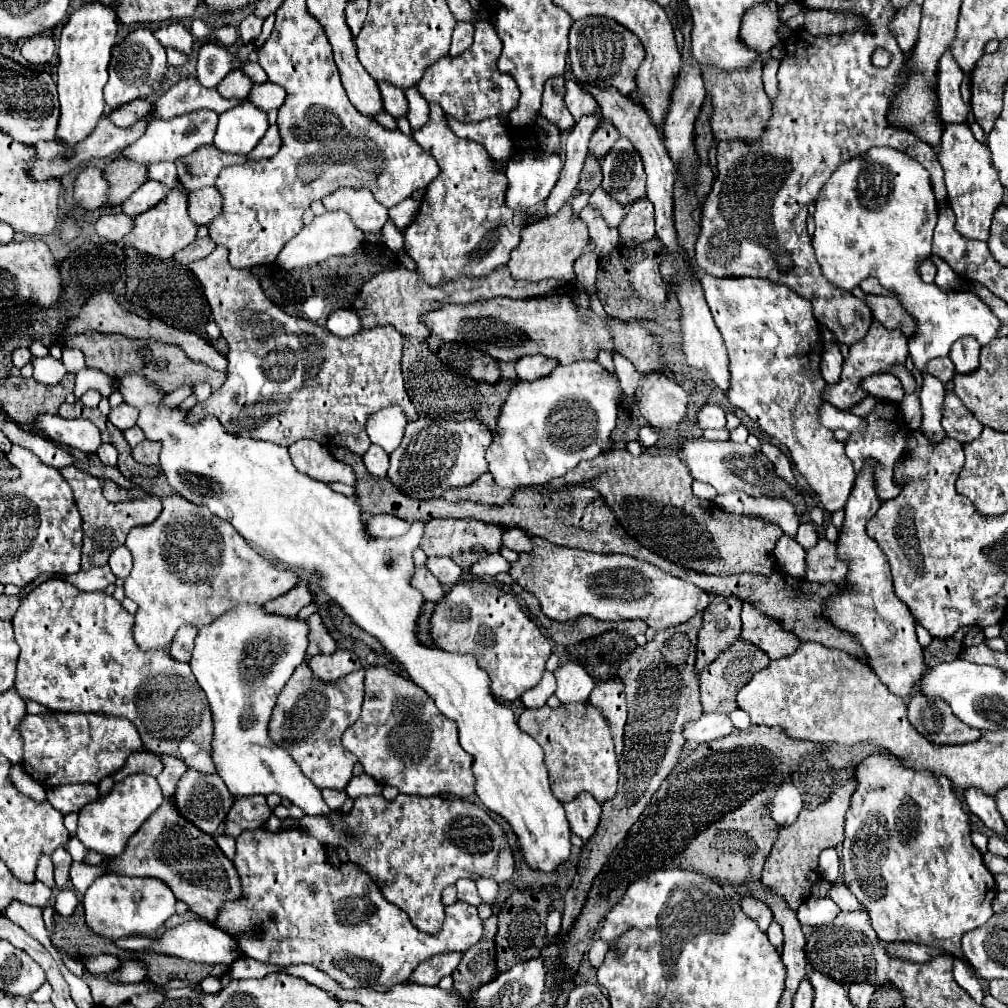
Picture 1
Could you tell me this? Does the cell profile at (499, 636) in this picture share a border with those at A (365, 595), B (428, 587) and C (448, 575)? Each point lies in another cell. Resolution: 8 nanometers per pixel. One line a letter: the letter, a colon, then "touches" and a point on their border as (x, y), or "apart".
A: touches (477, 663)
B: touches (442, 597)
C: touches (456, 583)

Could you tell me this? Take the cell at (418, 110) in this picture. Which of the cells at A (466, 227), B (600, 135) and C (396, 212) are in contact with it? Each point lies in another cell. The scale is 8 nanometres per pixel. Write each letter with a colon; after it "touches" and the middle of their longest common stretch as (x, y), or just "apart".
A: touches (428, 119)
B: apart
C: apart

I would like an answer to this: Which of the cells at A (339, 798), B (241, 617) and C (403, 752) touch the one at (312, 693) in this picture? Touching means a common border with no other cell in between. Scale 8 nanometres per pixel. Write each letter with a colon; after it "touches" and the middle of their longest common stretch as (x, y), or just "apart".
A: touches (332, 789)
B: touches (281, 746)
C: touches (355, 720)

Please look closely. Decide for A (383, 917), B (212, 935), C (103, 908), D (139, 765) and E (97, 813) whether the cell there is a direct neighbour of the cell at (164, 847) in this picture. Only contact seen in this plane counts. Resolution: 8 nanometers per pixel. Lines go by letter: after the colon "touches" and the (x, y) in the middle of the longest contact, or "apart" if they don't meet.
A: touches (232, 900)
B: touches (208, 922)
C: touches (147, 876)
D: apart
E: touches (136, 831)

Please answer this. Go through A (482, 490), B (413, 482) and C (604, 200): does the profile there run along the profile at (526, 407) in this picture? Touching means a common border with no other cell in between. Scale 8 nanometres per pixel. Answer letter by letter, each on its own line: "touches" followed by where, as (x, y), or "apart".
A: touches (498, 484)
B: touches (485, 451)
C: apart

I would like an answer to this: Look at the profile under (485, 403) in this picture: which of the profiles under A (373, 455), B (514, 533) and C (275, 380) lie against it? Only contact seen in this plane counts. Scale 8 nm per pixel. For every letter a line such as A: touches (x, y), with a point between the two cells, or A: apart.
A: apart
B: apart
C: touches (403, 379)

